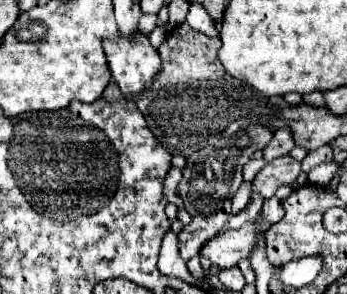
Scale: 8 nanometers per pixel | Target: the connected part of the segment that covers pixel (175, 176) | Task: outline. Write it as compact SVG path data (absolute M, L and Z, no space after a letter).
M173 167L166 174L164 180L164 197L167 202L174 203L176 206L184 207L182 199L176 195L175 189L182 179L182 171L178 168Z

